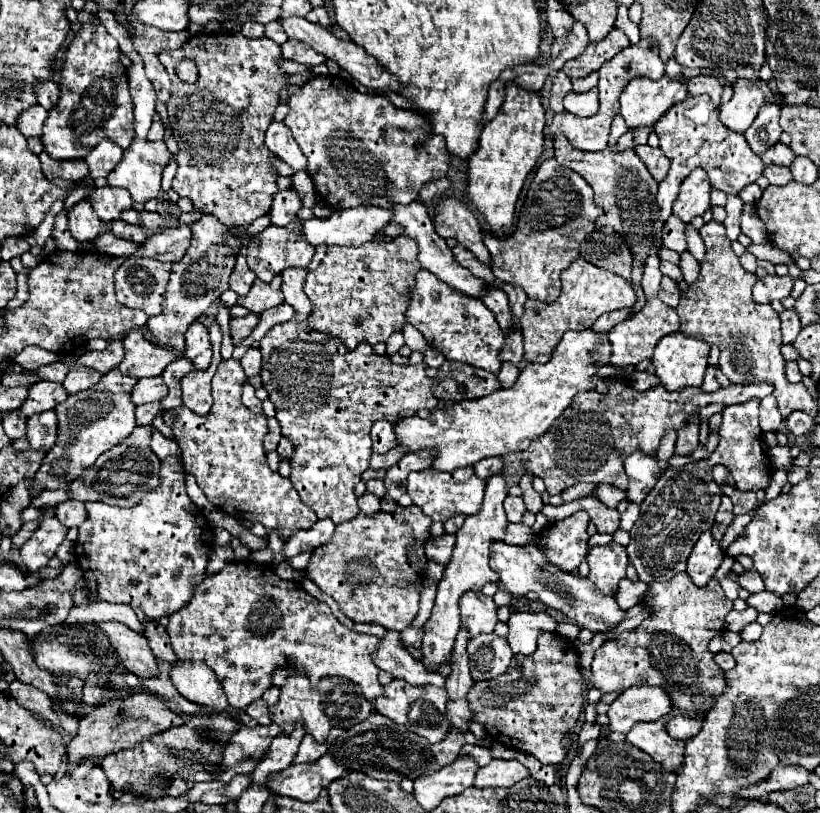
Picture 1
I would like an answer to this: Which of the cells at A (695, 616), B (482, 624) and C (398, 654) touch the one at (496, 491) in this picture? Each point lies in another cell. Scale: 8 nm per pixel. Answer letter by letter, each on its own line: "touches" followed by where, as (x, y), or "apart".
A: apart
B: touches (459, 600)
C: touches (427, 668)

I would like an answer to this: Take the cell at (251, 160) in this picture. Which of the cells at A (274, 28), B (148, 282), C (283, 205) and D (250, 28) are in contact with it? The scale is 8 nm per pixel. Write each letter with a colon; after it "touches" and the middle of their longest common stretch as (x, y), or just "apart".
A: touches (272, 40)
B: apart
C: touches (271, 200)
D: touches (250, 37)

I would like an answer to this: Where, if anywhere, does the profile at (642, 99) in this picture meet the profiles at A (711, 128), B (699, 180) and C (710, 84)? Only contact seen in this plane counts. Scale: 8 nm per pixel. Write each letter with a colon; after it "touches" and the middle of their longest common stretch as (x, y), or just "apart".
A: touches (669, 108)
B: apart
C: touches (686, 86)

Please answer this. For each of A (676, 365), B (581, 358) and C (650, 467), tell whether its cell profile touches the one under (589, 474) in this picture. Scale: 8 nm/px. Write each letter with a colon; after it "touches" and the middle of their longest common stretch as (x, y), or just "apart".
A: touches (678, 389)
B: touches (557, 418)
C: touches (629, 455)

